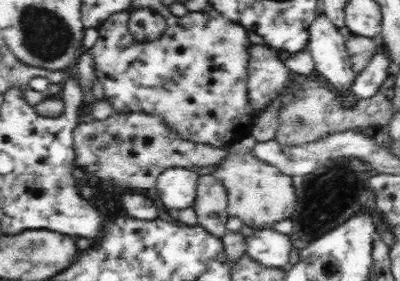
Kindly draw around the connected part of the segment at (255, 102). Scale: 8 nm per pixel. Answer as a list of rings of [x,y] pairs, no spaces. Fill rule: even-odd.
[[[265,43],[251,44],[250,55],[247,85],[249,106],[255,117],[289,86],[287,81],[291,72],[280,58],[280,51]]]

